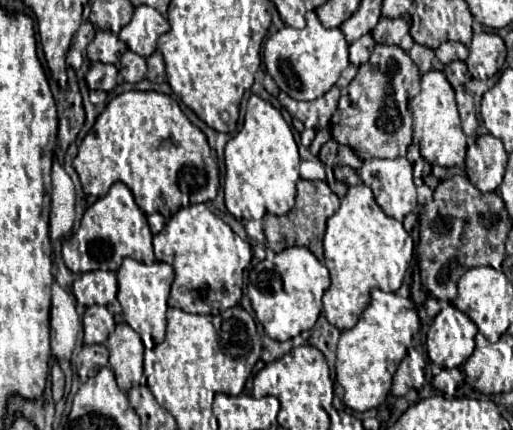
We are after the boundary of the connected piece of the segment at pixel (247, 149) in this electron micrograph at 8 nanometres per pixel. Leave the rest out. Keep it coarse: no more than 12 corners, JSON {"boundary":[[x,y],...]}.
{"boundary":[[251,95],[224,150],[239,221],[295,205],[301,157],[283,115]]}

